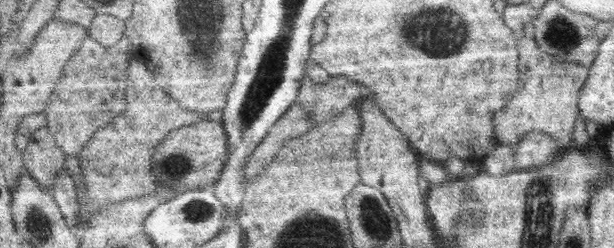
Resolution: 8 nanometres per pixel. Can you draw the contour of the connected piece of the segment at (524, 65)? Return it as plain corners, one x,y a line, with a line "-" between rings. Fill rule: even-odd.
530,34
518,35
519,80
513,98
493,118
494,132
499,142
517,144
531,132
549,134
560,146
569,146
578,120
578,96
589,76
589,69
579,63
559,61
539,49

